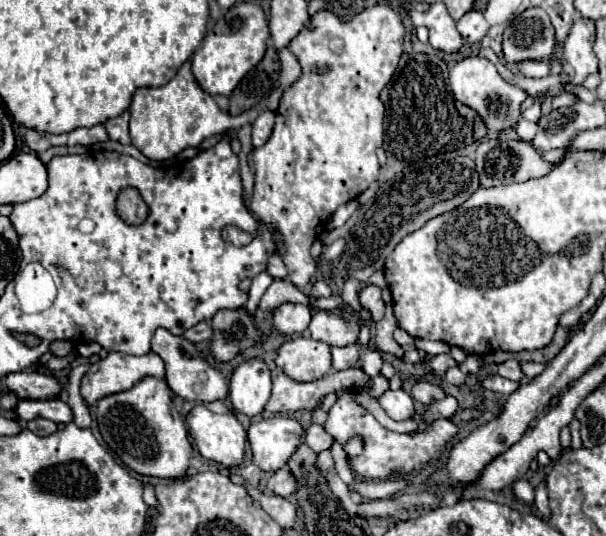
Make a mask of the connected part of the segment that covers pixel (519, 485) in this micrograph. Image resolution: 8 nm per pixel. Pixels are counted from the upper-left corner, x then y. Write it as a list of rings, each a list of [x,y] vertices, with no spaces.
[[[518,480],[514,486],[514,494],[524,502],[534,502],[534,488],[526,480]]]

